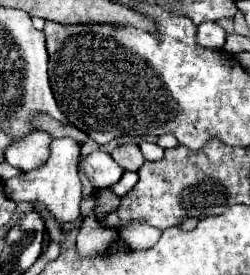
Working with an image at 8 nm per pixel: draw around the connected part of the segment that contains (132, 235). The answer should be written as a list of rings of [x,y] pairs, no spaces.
[[[130,224],[120,232],[120,238],[132,248],[132,250],[146,250],[152,248],[162,236],[162,230],[148,226],[148,224]]]

